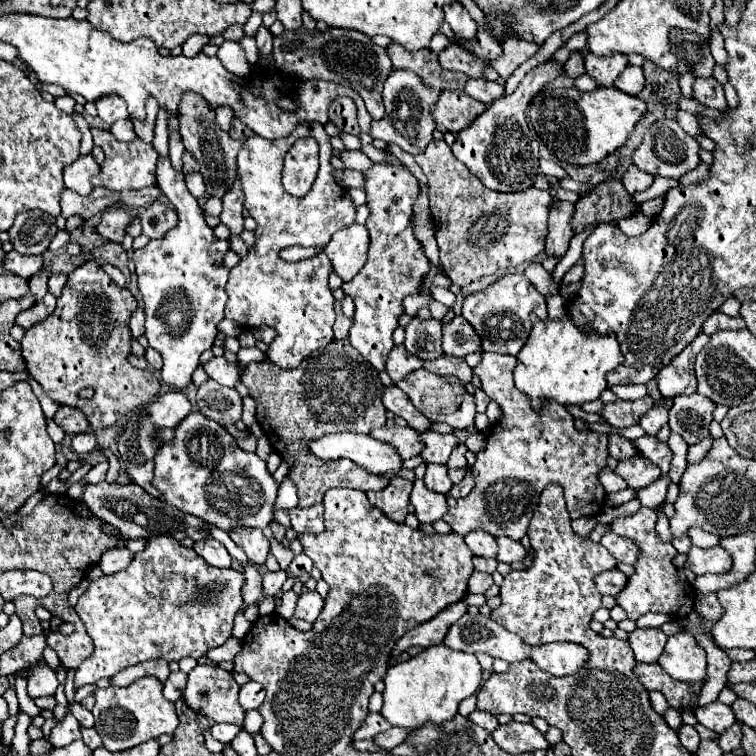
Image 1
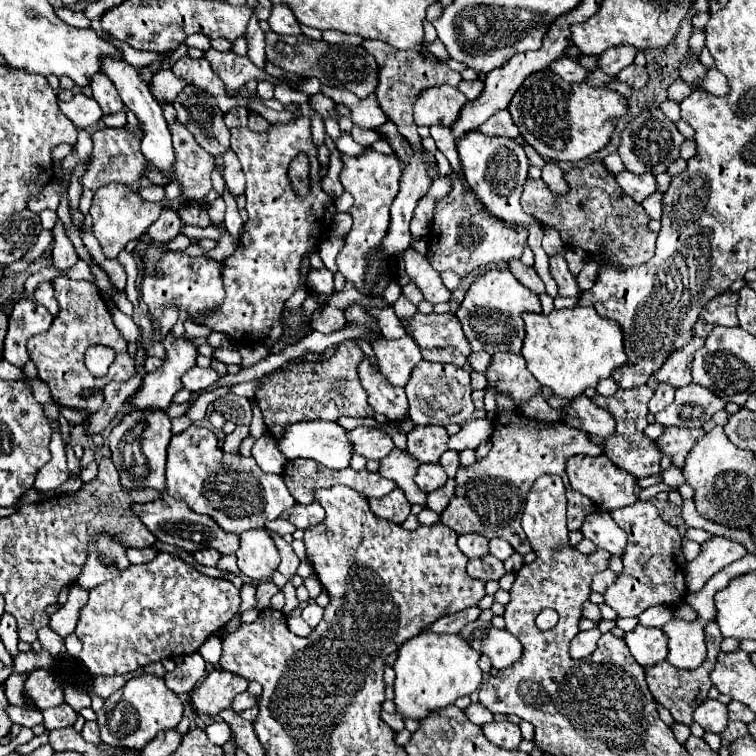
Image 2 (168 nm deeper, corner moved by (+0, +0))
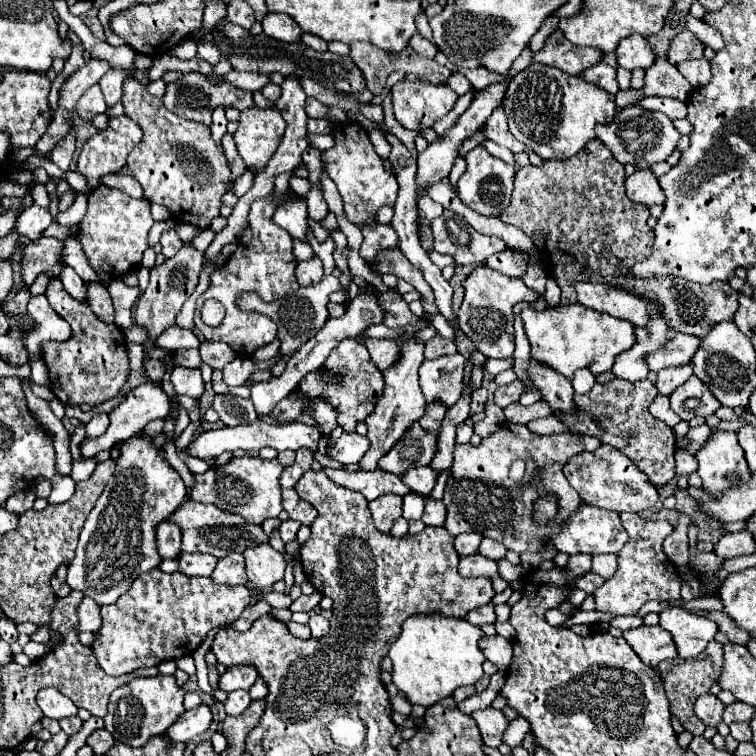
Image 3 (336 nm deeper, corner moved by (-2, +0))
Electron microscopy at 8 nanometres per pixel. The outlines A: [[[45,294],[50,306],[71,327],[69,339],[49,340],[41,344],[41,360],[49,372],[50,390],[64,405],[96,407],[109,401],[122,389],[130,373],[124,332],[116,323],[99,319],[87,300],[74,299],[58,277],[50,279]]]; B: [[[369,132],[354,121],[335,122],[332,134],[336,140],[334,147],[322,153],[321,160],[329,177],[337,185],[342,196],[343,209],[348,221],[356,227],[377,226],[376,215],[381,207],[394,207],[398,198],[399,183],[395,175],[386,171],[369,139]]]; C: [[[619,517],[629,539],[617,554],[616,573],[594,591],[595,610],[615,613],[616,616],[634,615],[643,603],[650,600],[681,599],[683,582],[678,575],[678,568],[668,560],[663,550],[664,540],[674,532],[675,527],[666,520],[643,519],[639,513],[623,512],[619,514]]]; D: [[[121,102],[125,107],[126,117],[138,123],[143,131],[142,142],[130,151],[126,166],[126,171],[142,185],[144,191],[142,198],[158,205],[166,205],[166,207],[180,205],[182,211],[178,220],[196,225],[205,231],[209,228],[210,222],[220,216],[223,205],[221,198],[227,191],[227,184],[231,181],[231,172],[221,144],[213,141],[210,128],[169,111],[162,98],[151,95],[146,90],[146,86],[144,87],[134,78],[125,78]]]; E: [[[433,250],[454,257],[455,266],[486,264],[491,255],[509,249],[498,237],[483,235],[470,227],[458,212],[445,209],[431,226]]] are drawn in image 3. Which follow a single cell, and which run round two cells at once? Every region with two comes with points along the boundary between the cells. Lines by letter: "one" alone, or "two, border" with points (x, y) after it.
A: one
B: one
C: one
D: one
E: one

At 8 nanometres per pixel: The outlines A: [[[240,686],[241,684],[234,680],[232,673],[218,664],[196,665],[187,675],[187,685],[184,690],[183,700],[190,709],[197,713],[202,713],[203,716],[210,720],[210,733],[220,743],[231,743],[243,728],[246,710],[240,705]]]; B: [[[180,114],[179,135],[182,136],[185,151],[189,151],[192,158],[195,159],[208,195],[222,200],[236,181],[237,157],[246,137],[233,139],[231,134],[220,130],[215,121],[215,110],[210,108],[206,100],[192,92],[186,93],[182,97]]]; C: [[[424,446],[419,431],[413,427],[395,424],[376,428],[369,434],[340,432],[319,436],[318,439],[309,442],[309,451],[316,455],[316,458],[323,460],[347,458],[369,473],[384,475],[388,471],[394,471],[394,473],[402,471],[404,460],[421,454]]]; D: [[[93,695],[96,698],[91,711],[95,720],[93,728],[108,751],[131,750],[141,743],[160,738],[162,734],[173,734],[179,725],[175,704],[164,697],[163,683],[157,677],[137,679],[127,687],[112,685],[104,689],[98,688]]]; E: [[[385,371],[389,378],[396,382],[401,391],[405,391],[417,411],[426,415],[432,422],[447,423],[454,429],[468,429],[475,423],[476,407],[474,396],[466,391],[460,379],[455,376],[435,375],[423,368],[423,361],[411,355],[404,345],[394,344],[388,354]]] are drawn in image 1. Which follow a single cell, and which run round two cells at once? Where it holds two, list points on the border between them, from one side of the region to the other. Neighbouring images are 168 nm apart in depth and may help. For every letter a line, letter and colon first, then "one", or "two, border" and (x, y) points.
A: two, border (210, 722), (227, 722), (241, 727)
B: one
C: two, border (368, 434), (382, 442), (387, 442), (404, 459)
D: one
E: two, border (422, 368), (410, 371), (396, 382)

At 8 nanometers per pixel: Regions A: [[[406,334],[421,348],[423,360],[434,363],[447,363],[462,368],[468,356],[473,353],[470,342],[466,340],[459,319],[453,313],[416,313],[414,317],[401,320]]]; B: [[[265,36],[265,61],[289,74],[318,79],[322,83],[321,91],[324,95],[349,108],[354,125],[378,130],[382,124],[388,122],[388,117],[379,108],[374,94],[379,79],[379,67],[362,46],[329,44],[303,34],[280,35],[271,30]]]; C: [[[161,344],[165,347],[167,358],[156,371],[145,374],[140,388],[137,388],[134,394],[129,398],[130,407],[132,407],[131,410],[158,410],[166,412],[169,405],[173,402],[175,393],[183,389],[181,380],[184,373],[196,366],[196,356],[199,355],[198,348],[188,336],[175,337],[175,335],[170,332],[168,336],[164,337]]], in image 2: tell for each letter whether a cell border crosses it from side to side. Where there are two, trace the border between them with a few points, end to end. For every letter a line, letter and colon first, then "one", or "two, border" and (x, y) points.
A: two, border (421, 348), (453, 346), (466, 358)
B: two, border (322, 86), (345, 88), (360, 98), (364, 98), (371, 93), (373, 94)
C: one

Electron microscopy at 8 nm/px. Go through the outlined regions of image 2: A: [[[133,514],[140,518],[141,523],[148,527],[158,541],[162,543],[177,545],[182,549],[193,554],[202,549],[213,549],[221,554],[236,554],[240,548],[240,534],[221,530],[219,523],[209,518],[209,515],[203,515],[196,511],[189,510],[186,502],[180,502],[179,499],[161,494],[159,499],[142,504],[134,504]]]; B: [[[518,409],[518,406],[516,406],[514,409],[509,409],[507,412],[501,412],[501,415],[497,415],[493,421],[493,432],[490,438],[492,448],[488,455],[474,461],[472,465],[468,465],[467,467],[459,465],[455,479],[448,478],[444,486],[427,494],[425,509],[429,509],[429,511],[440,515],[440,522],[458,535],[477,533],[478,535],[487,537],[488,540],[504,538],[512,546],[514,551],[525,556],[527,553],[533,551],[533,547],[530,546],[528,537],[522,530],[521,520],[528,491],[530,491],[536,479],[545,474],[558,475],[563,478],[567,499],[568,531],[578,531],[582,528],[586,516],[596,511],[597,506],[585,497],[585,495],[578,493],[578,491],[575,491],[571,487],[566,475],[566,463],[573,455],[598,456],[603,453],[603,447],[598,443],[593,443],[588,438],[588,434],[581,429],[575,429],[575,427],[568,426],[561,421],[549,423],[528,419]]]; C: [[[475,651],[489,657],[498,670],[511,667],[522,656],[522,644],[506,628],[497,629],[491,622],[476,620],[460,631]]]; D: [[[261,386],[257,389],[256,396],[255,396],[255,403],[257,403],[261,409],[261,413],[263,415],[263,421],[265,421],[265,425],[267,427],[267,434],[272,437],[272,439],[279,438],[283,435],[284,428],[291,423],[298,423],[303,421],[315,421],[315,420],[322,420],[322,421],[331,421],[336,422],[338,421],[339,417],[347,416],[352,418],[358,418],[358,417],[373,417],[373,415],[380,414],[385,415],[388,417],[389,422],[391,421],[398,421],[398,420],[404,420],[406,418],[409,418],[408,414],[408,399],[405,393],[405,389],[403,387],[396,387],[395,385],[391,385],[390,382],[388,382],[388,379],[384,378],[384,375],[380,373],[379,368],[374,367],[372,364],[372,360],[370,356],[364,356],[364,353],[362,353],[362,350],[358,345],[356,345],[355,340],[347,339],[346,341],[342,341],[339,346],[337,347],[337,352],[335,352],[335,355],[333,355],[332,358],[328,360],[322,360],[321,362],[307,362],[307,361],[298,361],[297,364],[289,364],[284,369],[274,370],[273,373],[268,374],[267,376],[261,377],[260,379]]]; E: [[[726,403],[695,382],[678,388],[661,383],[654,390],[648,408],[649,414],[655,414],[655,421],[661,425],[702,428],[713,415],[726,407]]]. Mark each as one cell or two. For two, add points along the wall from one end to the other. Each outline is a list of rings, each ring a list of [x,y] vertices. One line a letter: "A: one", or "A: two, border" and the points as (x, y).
A: one
B: two, border (455, 479), (454, 495), (440, 515)
C: one
D: two, border (365, 356), (359, 361), (357, 366), (358, 380), (366, 392), (369, 406), (375, 412)
E: two, border (675, 388), (673, 400), (655, 414)

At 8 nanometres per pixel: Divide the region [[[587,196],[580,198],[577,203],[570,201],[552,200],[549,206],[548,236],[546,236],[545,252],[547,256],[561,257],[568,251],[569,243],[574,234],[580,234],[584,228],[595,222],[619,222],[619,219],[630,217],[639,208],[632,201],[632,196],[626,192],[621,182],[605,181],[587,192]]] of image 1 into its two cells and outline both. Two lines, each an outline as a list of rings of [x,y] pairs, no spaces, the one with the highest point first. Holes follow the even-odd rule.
[[[605,181],[587,192],[587,196],[575,203],[572,229],[580,234],[584,228],[595,222],[619,222],[630,217],[639,208],[632,201],[621,182]]]
[[[552,200],[549,206],[547,221],[549,233],[546,236],[544,255],[561,257],[566,254],[575,234],[572,229],[574,212],[574,203]]]

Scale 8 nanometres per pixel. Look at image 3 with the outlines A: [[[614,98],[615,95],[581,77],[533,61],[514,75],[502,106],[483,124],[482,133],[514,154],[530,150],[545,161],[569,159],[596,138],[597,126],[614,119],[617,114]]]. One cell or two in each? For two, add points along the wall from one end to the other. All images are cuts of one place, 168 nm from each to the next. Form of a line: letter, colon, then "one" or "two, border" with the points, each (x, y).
A: two, border (502, 106), (509, 131), (527, 149)

